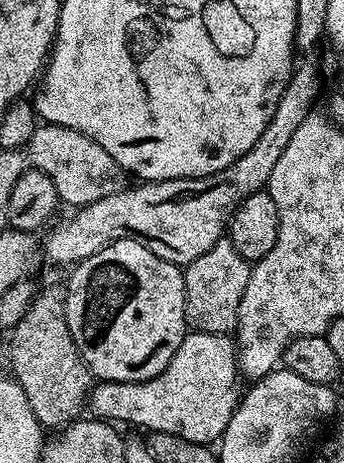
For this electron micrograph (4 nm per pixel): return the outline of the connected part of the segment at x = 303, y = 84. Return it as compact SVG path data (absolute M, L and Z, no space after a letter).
M309 62L303 63L302 66L300 63L289 78L287 88L275 108L275 116L271 116L267 128L263 128L263 136L259 136L259 140L255 140L253 147L243 156L239 156L235 164L202 178L172 178L162 182L142 181L140 184L133 184L137 186L130 185L120 190L115 196L103 196L103 200L95 200L95 204L82 206L74 213L77 214L74 218L67 219L62 226L54 225L48 231L49 239L43 242L44 257L46 254L55 265L69 268L82 262L84 258L91 257L112 242L135 240L163 260L173 262L182 268L188 266L196 258L203 256L203 252L210 250L215 243L222 241L229 220L240 202L247 200L247 196L268 187L271 172L275 172L275 164L279 164L279 156L283 156L291 136L295 136L295 128L299 128L299 124L303 124L303 120L307 120L307 116L314 113L316 106L313 105L316 104L320 94L321 78L317 75L316 68Z

